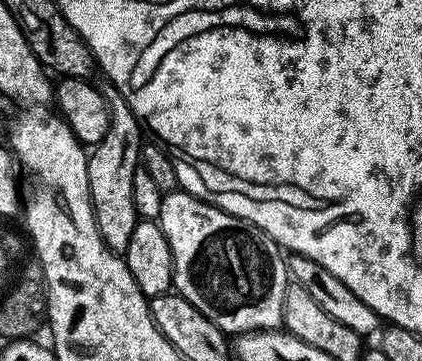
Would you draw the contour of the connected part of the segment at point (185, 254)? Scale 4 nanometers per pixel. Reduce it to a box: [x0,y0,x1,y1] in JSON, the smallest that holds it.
[157,188,289,336]

